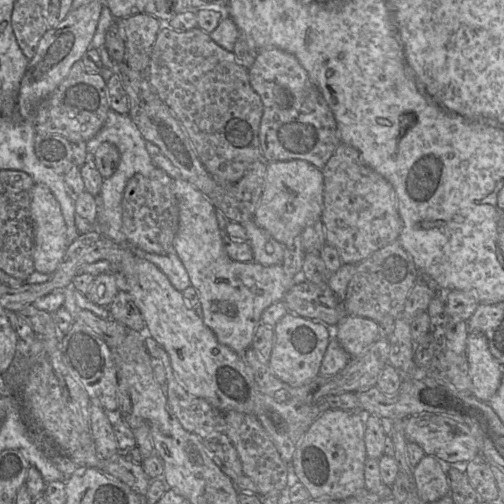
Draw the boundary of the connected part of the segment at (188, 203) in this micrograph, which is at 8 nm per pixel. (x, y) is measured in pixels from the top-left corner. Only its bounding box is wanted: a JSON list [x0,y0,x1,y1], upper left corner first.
[173,179,306,356]

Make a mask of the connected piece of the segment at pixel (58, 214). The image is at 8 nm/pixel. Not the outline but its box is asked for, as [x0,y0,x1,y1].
[30,185,69,274]

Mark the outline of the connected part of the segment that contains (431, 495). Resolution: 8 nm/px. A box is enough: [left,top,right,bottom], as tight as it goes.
[413,455,450,503]

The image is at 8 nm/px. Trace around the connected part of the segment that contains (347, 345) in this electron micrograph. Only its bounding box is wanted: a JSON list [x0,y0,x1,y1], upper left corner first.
[337,315,379,357]

